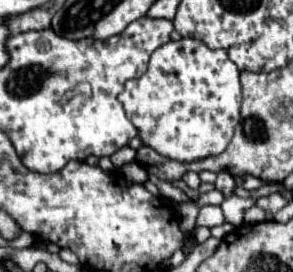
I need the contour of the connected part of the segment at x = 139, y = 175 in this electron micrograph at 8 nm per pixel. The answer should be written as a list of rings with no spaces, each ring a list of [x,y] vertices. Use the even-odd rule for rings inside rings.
[[[137,162],[125,164],[125,166],[121,166],[119,170],[127,176],[127,180],[137,182],[137,184],[145,184],[145,182],[149,180],[149,174],[147,174],[147,172],[145,172],[145,168],[143,168],[143,166],[139,166]]]

